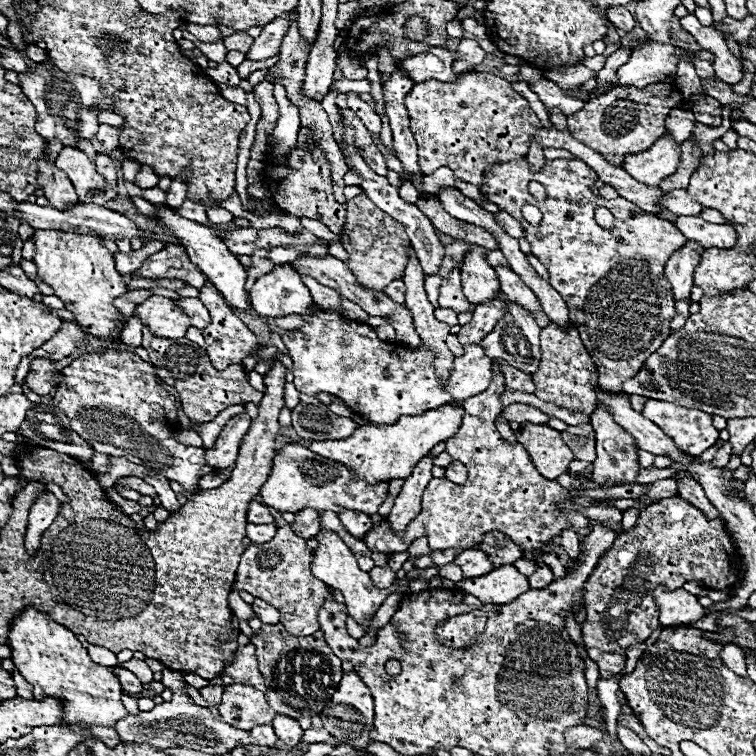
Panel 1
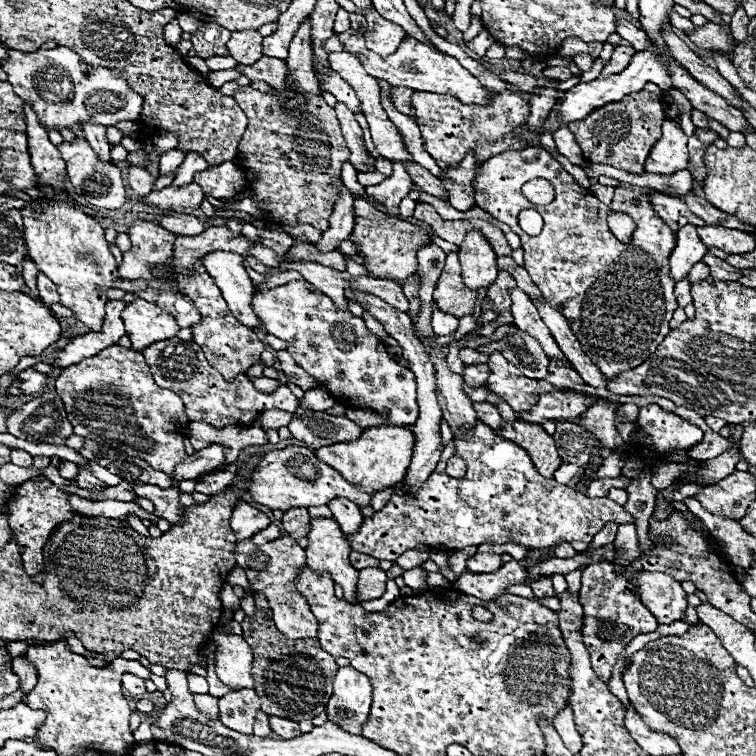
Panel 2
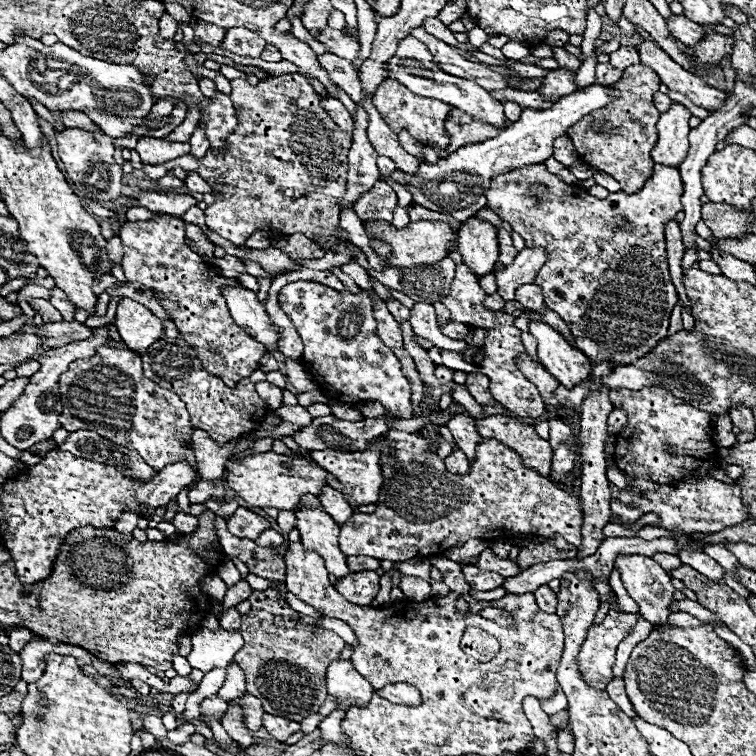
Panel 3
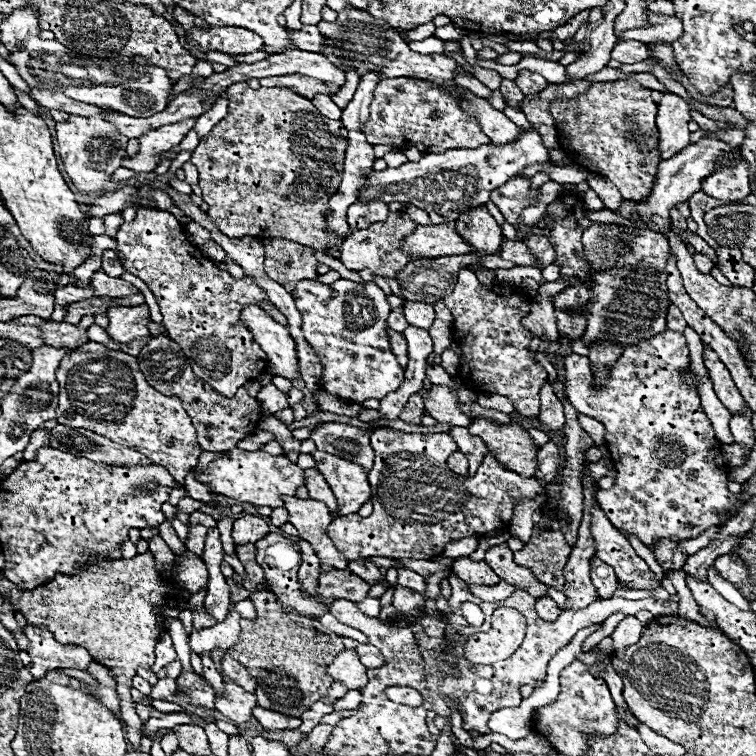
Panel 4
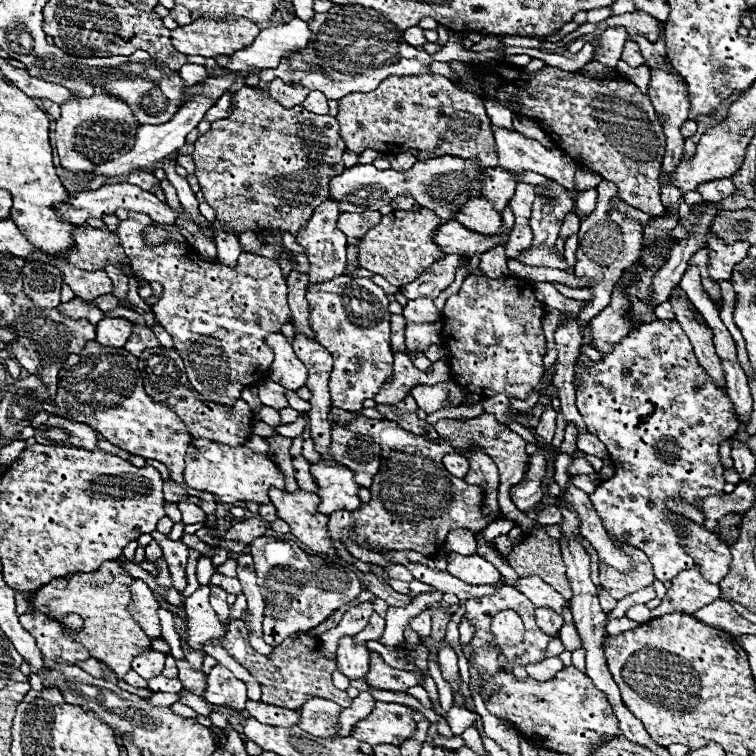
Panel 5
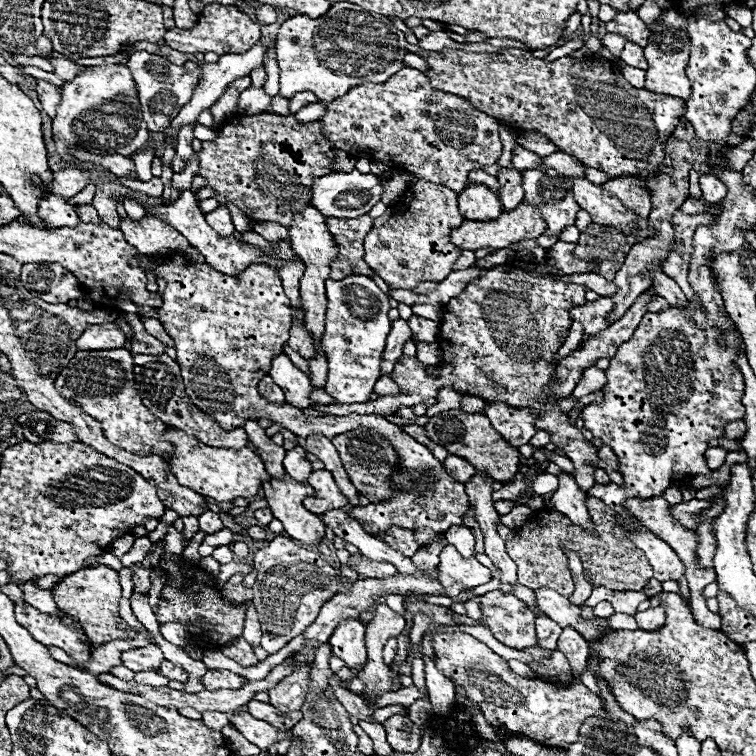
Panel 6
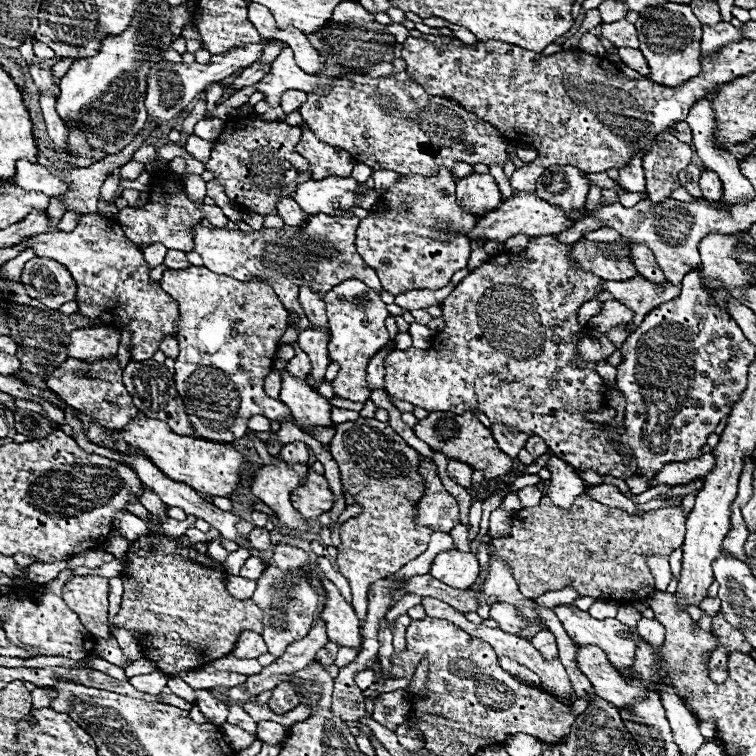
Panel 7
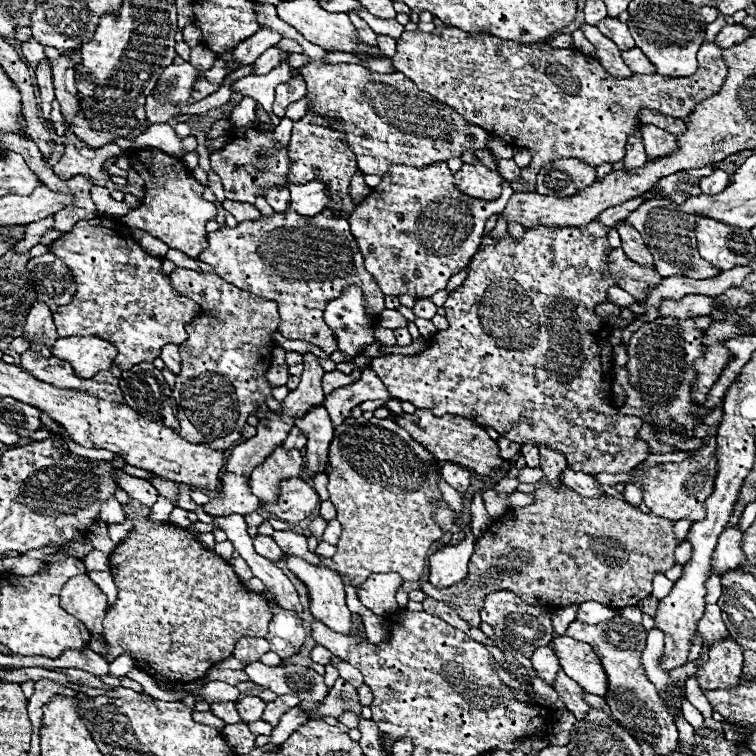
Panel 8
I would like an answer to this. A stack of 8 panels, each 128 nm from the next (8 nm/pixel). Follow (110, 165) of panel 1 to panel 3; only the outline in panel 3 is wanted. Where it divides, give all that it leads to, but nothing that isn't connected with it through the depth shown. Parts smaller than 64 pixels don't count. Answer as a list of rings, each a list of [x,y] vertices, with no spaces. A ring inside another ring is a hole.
[[[74,110],[60,112],[58,114],[58,120],[62,122],[62,126],[82,126],[82,128],[86,128],[90,132],[96,132],[98,130],[98,126],[90,118],[86,118],[82,112],[74,112]]]

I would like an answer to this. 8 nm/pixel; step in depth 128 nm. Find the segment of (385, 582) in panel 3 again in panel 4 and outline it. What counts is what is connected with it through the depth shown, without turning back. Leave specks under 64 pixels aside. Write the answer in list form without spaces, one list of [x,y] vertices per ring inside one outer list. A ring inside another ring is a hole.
[[[364,598],[364,600],[356,602],[356,606],[360,612],[364,612],[370,618],[376,618],[380,614],[380,600],[376,600],[376,598]]]

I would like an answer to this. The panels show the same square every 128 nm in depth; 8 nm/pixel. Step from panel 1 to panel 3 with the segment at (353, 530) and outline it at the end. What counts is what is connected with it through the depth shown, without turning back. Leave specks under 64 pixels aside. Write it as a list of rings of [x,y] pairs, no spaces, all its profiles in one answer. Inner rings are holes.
[[[326,484],[322,486],[322,492],[318,494],[318,500],[322,502],[324,510],[326,510],[338,524],[346,522],[346,520],[350,518],[350,514],[354,512],[354,510],[350,510],[350,506],[346,506],[342,494],[340,494],[338,490],[326,486]]]

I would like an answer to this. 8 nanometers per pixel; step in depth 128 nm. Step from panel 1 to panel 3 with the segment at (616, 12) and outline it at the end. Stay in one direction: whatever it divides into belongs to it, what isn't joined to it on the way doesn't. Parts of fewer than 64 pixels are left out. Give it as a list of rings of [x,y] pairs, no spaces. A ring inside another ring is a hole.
[[[642,42],[638,46],[638,50],[640,50],[642,64],[650,66],[670,90],[676,90],[676,92],[688,96],[700,108],[706,108],[706,110],[722,108],[722,104],[726,100],[724,92],[706,86],[700,76],[686,72],[654,42]]]

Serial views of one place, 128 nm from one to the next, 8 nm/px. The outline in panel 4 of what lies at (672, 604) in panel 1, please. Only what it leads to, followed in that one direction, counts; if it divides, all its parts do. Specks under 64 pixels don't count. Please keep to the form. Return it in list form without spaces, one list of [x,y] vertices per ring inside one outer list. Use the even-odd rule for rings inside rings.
[[[598,506],[592,510],[590,532],[594,538],[596,556],[614,568],[620,582],[626,582],[636,590],[658,588],[648,564],[634,552],[630,542],[618,530],[614,530],[614,526],[610,526],[608,518]]]

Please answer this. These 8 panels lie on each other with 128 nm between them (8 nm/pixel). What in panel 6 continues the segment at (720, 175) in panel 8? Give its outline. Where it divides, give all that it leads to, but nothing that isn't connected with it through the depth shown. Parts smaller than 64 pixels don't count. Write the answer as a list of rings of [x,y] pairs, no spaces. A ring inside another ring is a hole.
[[[702,174],[700,188],[702,188],[704,200],[708,200],[712,204],[718,204],[726,196],[726,186],[714,174]]]

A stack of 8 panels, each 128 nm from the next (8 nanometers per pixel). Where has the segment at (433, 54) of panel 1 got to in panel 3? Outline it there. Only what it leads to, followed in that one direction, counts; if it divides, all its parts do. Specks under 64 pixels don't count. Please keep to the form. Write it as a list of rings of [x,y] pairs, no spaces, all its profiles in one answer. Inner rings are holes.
[[[330,26],[320,28],[318,34],[314,36],[314,40],[322,42],[330,50],[330,54],[338,54],[338,56],[342,56],[346,60],[356,60],[358,50],[360,50],[358,42],[354,42],[352,38],[348,38],[346,34],[342,34],[340,30],[334,30]],[[414,36],[404,38],[398,44],[398,50],[396,50],[392,62],[388,62],[388,76],[394,76],[400,84],[404,84],[414,94],[420,94],[420,96],[426,96],[426,98],[436,98],[436,100],[442,100],[446,104],[452,104],[458,110],[464,110],[472,118],[476,118],[480,122],[486,122],[486,124],[490,124],[494,128],[502,128],[506,124],[502,102],[494,100],[474,80],[464,80],[464,78],[456,78],[456,76],[450,76],[450,74],[442,72],[432,62],[432,54],[430,54],[428,46],[422,44],[422,42],[418,42]]]

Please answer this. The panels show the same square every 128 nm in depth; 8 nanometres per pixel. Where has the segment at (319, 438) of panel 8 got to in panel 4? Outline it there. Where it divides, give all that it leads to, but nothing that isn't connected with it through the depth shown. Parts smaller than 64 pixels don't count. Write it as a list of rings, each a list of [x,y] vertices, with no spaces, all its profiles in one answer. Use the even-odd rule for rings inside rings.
[[[246,306],[242,312],[242,320],[246,322],[248,330],[254,332],[254,340],[268,354],[268,362],[272,364],[270,374],[284,376],[288,380],[298,380],[300,366],[296,356],[296,342],[288,334],[288,328],[278,324],[258,306]]]

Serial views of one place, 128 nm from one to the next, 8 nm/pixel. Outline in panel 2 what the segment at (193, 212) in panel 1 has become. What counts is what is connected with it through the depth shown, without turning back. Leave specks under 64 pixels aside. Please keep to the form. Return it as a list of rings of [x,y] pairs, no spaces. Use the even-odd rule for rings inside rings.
[[[192,182],[186,188],[174,190],[174,186],[168,186],[161,191],[152,191],[144,200],[162,208],[162,210],[172,210],[172,212],[194,212],[200,208],[200,202],[204,200],[204,190]]]

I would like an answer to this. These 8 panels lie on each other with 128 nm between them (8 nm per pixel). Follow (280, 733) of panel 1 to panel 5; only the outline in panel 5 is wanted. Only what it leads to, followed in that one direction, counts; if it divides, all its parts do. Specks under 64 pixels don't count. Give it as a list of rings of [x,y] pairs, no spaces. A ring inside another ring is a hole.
[[[248,700],[246,710],[252,718],[256,718],[262,724],[270,724],[270,726],[290,728],[300,722],[300,714],[296,710],[288,710],[288,708],[280,708],[280,706],[272,706],[272,704],[264,704],[264,702]]]

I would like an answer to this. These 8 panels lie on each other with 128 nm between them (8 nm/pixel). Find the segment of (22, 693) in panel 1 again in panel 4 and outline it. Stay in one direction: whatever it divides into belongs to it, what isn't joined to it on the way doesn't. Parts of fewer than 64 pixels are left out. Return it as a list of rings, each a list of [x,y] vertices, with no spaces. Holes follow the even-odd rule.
[[[26,624],[24,634],[30,640],[30,652],[28,654],[32,656],[32,664],[28,666],[28,670],[32,672],[32,676],[36,680],[46,676],[54,668],[86,670],[86,666],[90,662],[94,662],[94,658],[90,658],[90,654],[82,646],[56,642],[54,634],[50,630],[46,630],[44,626]]]

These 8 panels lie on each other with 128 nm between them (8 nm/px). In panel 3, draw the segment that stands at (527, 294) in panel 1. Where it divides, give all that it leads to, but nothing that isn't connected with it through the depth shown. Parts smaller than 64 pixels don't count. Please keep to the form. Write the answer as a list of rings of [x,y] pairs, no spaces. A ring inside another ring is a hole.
[[[530,322],[530,334],[538,340],[538,358],[562,386],[572,390],[588,378],[588,358],[572,348],[562,334],[544,322]]]

